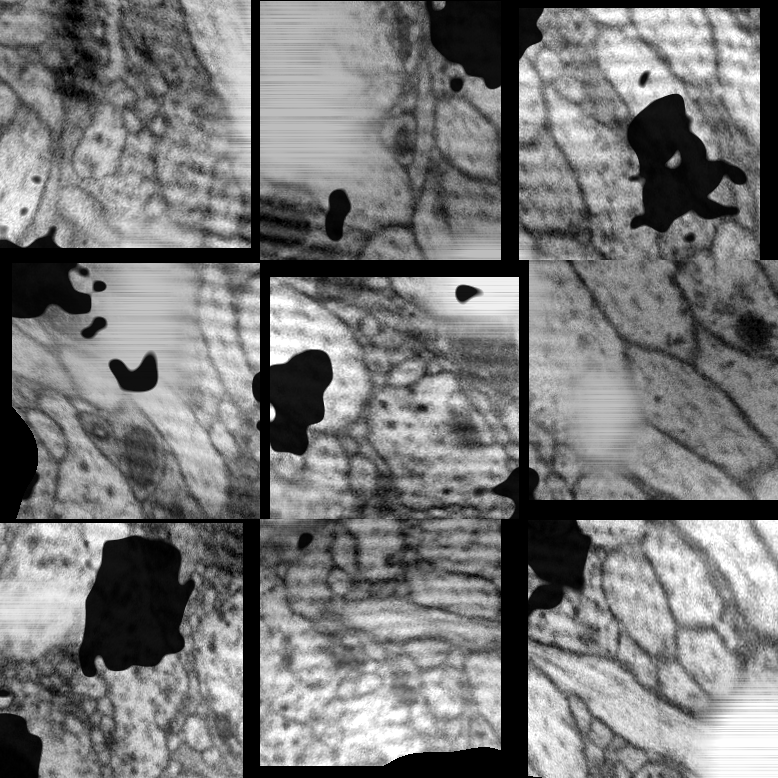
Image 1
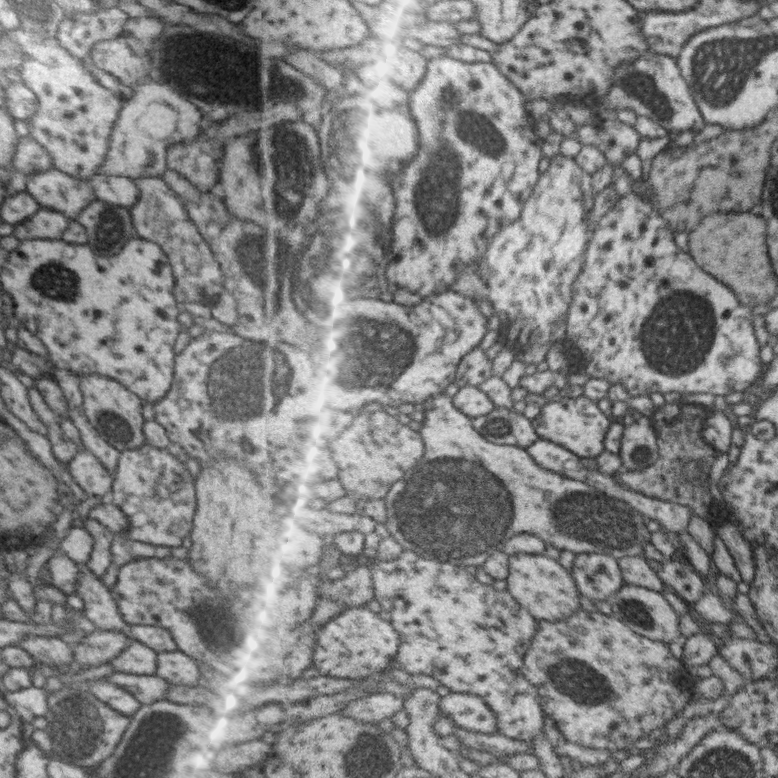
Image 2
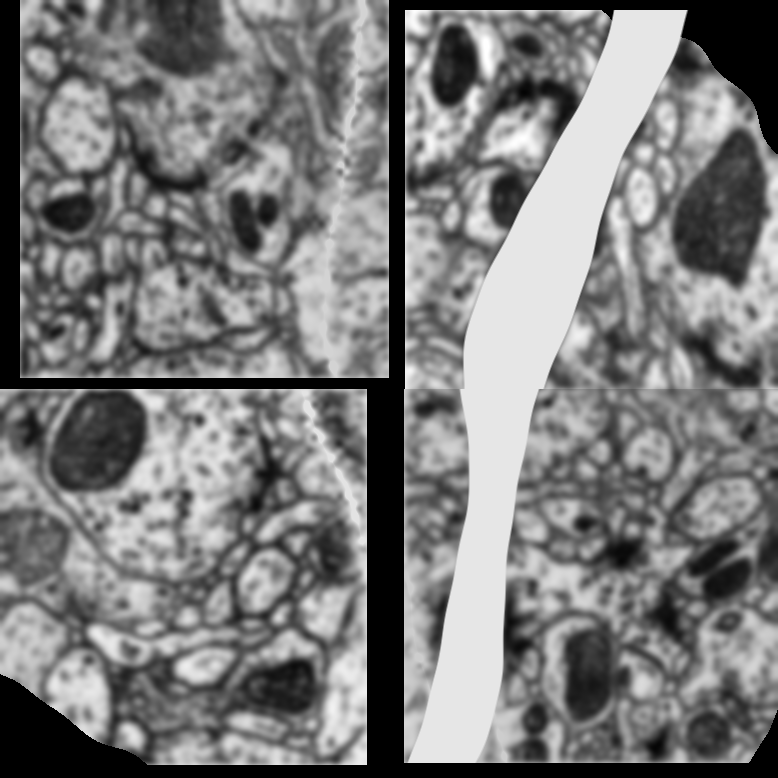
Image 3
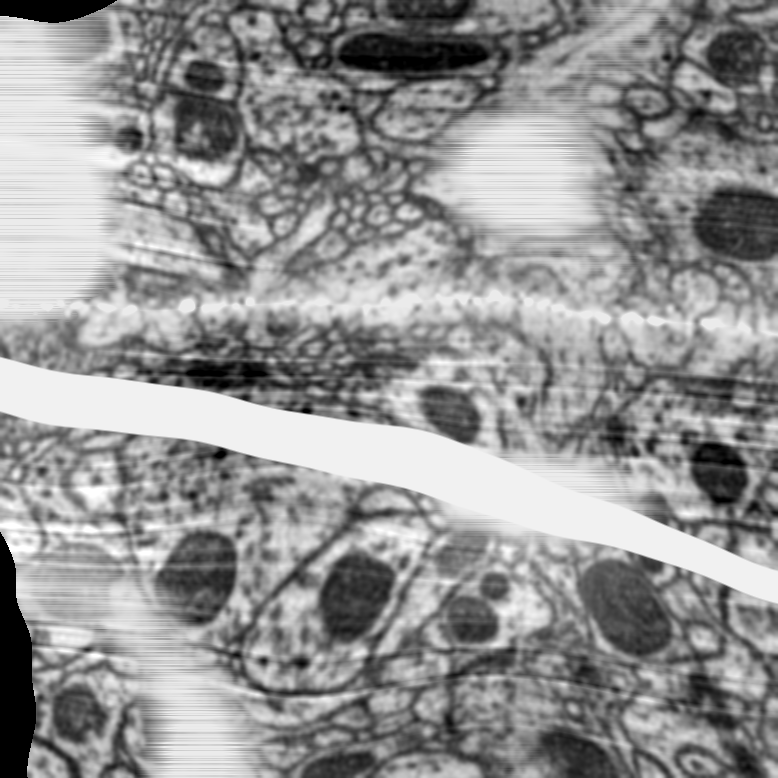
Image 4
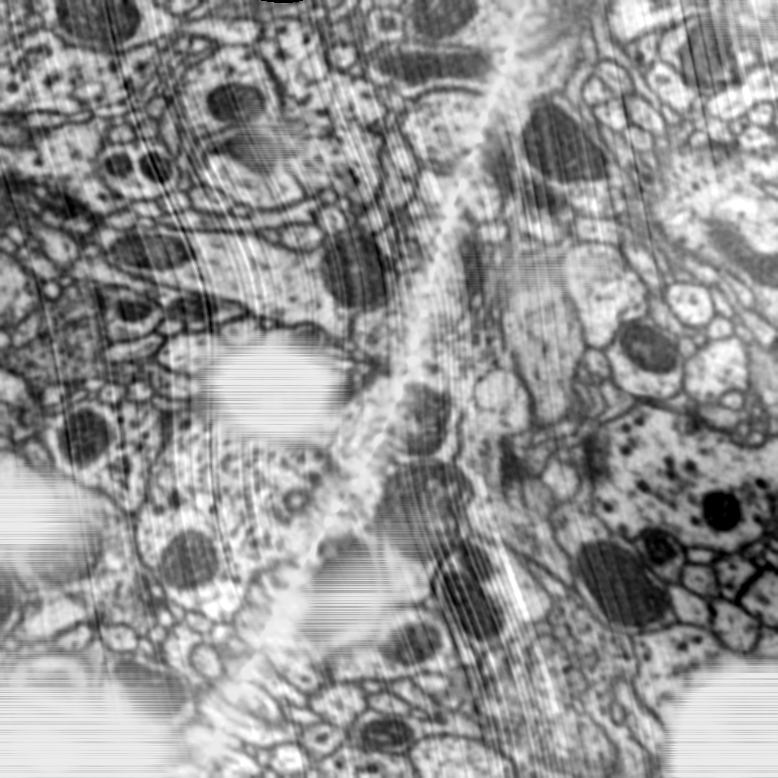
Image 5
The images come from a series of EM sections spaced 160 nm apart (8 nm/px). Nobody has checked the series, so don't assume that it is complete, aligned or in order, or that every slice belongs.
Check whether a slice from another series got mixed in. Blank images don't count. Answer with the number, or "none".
1

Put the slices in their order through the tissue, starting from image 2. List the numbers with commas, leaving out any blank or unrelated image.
2, 5, 4, 3

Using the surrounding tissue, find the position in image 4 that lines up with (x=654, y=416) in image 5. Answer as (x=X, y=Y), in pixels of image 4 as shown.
(x=669, y=389)

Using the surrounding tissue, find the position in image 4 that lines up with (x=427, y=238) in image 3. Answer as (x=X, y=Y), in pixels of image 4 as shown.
(x=582, y=361)

